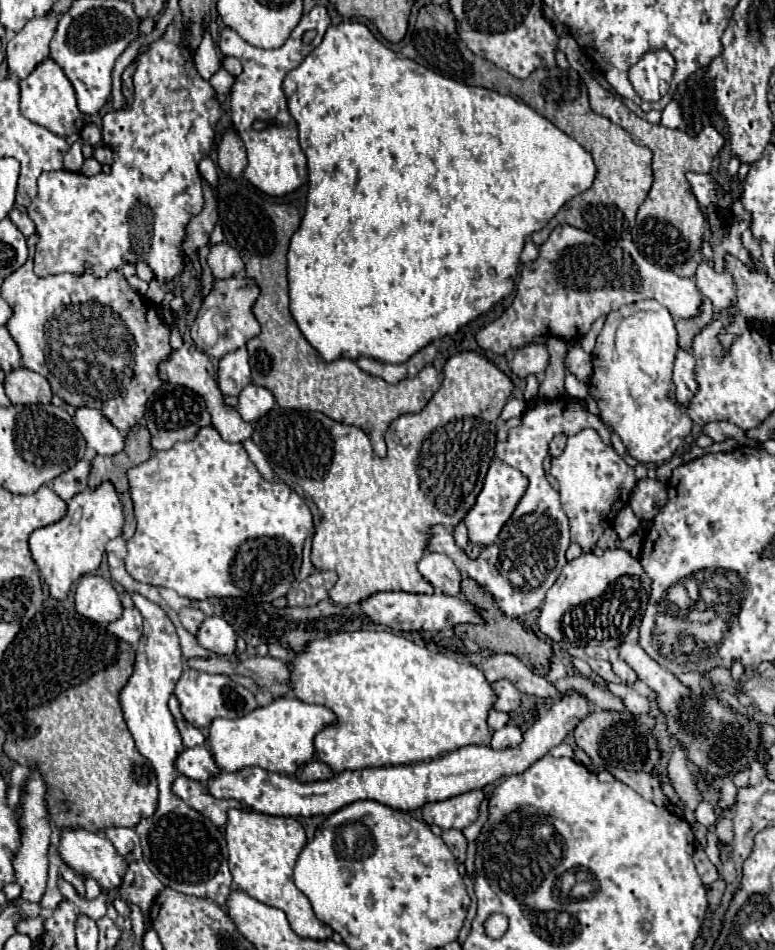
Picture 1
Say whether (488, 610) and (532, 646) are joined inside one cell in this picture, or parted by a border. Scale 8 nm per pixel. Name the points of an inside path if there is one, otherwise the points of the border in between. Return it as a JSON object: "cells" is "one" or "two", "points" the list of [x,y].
{"cells":"one","points":[[511,632]]}

